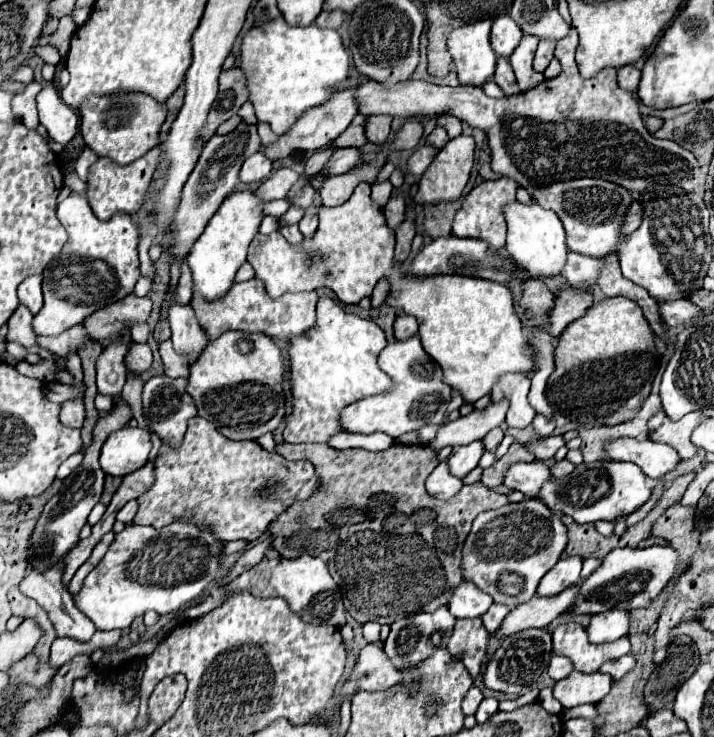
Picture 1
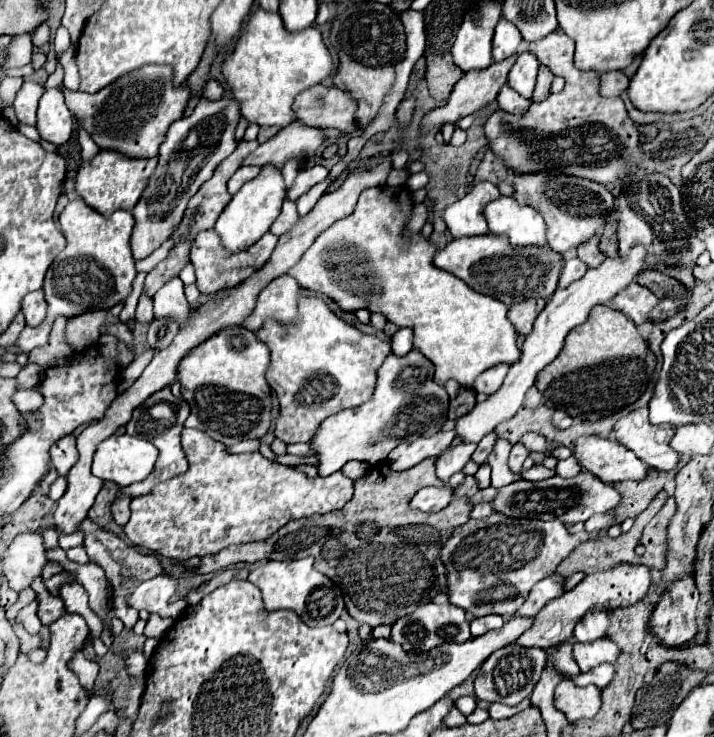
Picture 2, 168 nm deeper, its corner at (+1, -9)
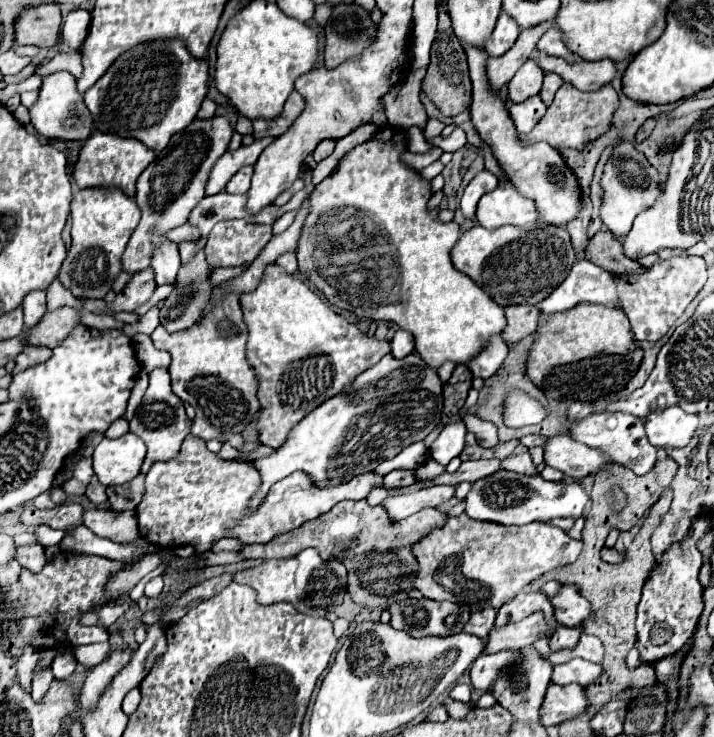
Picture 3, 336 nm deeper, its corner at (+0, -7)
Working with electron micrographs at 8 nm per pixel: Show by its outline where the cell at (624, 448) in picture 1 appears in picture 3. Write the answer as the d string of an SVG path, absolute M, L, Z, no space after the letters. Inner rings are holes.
M565 434L547 438L543 462L551 468L561 470L567 478L589 476L599 472L605 464L609 464L607 456L603 456L599 450L575 442Z

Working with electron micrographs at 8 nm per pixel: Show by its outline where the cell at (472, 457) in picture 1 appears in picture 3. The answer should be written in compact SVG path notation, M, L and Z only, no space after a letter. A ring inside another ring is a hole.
M463 420L447 424L441 434L435 438L435 442L429 446L429 454L433 460L437 460L441 466L445 466L451 458L459 456L465 448L465 424Z

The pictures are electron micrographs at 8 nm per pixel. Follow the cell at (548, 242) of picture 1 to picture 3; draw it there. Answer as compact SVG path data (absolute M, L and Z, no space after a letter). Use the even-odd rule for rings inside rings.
M507 184L507 186L497 186L493 192L487 192L487 196L479 200L475 218L479 226L495 230L505 224L523 226L535 222L537 210L533 200L527 200L515 190L515 186Z

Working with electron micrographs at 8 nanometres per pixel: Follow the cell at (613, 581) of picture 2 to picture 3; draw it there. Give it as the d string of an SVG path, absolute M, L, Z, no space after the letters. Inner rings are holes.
M535 612L519 622L505 624L501 628L491 628L491 636L487 640L487 650L483 654L493 654L499 650L523 650L531 646L541 634L551 636L555 626L547 626L541 612Z

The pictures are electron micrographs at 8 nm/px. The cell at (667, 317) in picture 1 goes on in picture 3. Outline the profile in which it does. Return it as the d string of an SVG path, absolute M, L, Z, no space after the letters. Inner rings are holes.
M577 260L565 278L565 282L547 296L547 300L539 302L537 308L541 314L563 312L573 308L579 302L617 306L615 294L615 276L587 260Z

